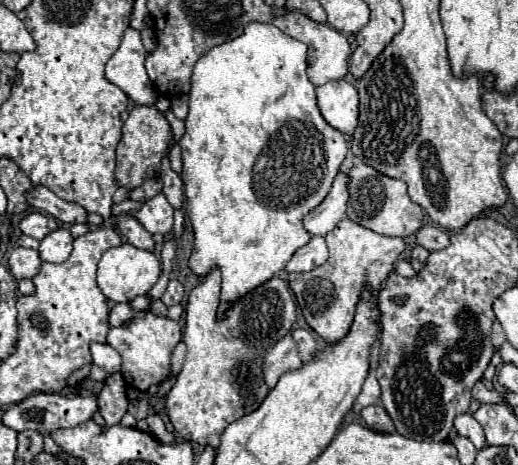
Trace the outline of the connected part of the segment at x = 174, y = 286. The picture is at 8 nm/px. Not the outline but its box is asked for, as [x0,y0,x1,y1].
[161,280,185,306]

